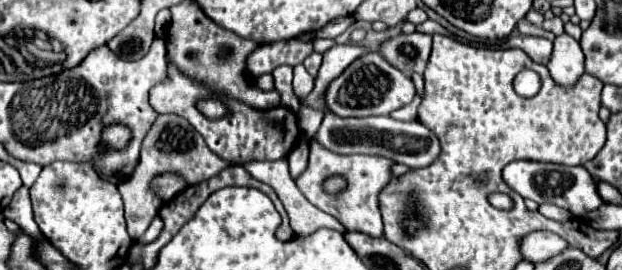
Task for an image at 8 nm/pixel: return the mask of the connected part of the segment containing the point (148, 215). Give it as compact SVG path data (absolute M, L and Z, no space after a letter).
M173 113L159 115L141 143L141 157L139 157L139 163L137 163L133 175L119 185L119 193L125 203L127 231L133 237L133 241L137 241L145 233L149 223L155 219L159 207L163 205L161 197L157 197L157 193L151 189L151 181L155 177L159 177L163 173L177 173L187 185L195 185L199 181L205 181L205 179L217 175L219 171L223 171L231 165L235 165L235 163L223 161L217 153L213 153L205 145L203 137L189 125L187 119L173 115Z

